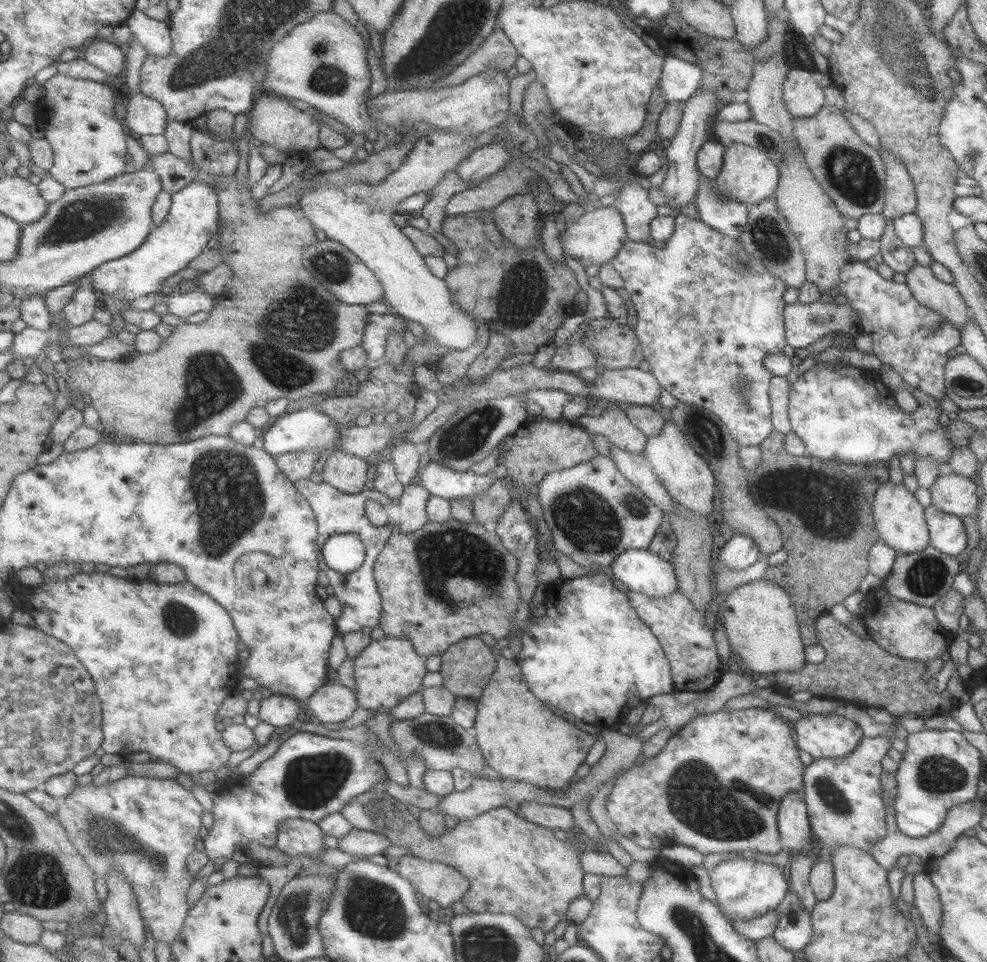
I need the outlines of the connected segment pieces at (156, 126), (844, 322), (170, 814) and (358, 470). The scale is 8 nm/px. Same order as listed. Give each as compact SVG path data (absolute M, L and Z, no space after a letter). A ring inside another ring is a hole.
M143 91L132 92L124 121L132 134L166 135L170 115L167 108Z
M797 302L787 304L784 312L785 337L787 344L796 348L807 348L820 340L828 333L838 332L855 335L861 333L861 318L848 303L843 305L832 304L828 302L812 302L810 304L799 304Z
M162 771L145 776L124 777L106 786L96 786L93 783L79 786L70 796L61 800L57 818L67 828L73 843L99 877L108 880L109 874L116 869L128 875L137 890L142 914L153 928L154 936L159 942L174 945L185 929L192 910L190 890L198 876L190 875L188 856L198 846L198 838L201 838L205 826L206 811L194 792Z
M349 452L333 453L324 468L324 480L347 493L364 492L368 484L369 459L354 456Z

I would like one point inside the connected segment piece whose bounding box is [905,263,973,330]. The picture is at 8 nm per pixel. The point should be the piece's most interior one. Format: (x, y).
(944, 298)

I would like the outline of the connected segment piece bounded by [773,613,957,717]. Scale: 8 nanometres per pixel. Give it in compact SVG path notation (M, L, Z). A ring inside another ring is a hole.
M830 613L817 619L815 631L827 658L818 666L809 665L810 676L790 676L790 671L775 674L773 688L778 693L791 696L809 690L818 697L848 699L860 706L884 708L894 717L925 711L949 714L957 704L948 689L937 694L932 689L932 681L924 683L927 666L920 662L906 662L883 650L875 641L862 640Z

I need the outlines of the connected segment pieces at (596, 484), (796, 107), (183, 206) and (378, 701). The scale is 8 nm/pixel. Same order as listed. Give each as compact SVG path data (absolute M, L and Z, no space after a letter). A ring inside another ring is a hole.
M600 453L574 468L550 473L539 486L538 500L544 510L544 521L553 530L555 547L571 556L588 572L599 571L600 568L608 570L614 557L621 555L625 550L648 549L664 519L663 510L618 470L613 459Z
M790 69L783 82L783 101L793 117L814 116L826 104L824 86L814 82L812 72Z
M194 182L173 194L174 204L166 224L154 228L150 238L124 258L99 266L92 274L96 290L104 296L115 296L132 302L140 296L161 292L164 282L180 270L188 268L207 249L212 238L221 230L221 199L219 193L206 182Z
M385 637L379 642L373 644L365 651L362 656L356 659L356 681L358 684L353 686L358 692L358 699L363 708L372 710L394 709L402 702L405 702L410 696L417 693L423 693L424 678L428 674L427 659L420 655L414 642L404 638Z

